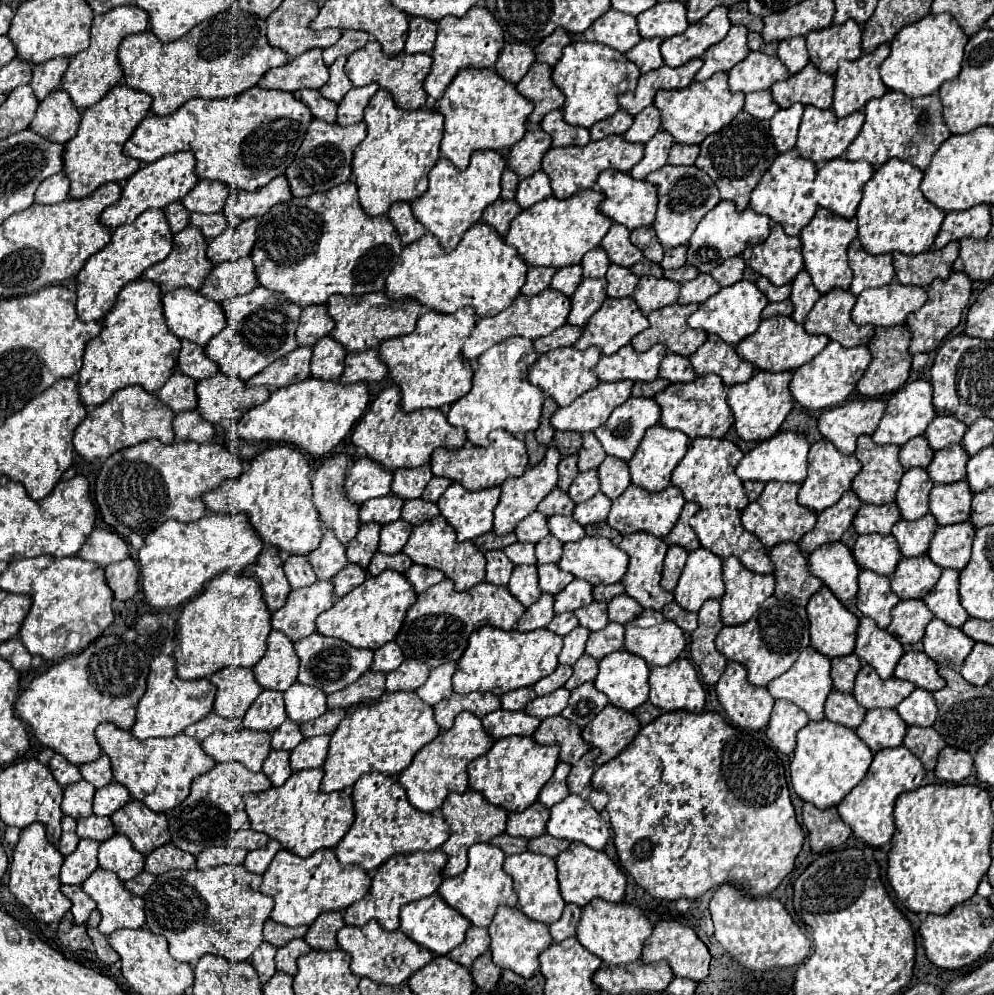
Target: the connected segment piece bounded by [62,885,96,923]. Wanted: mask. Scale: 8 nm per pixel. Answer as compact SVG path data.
M62 885L62 893L72 901L72 915L76 923L86 923L92 909L96 909L94 899L80 885Z

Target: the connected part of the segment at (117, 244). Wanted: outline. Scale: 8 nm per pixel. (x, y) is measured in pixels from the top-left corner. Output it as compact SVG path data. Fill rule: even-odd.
M148 209L134 223L126 223L126 225L118 227L112 233L110 245L106 245L102 251L94 253L76 277L76 281L78 281L78 285L76 285L78 317L84 321L104 319L104 315L114 307L118 293L122 291L122 287L126 283L140 279L140 275L148 267L164 261L164 257L170 255L172 245L174 245L172 241L174 241L174 233L170 231L164 209Z

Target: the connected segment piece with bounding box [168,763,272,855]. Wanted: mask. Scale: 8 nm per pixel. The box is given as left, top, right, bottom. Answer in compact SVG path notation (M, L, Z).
M218 763L208 773L196 777L192 781L190 795L178 807L174 807L172 813L168 813L172 843L192 855L198 855L208 847L226 845L228 839L248 821L242 795L250 791L266 791L270 787L272 783L262 771L252 773L242 763Z

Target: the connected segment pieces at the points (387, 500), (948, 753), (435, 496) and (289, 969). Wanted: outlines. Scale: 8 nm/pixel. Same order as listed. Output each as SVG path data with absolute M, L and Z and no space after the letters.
M388 493L386 497L364 501L360 507L360 521L362 523L378 521L380 525L392 523L392 521L400 519L402 505L404 505L404 499L398 499L394 493Z
M944 747L938 755L938 765L934 769L936 777L948 783L960 783L974 769L974 757L958 747Z
M432 477L432 481L426 485L426 489L424 489L424 493L422 493L422 499L436 503L436 501L440 499L440 495L448 489L450 483L452 483L452 481L446 479L446 477Z
M294 939L288 945L280 947L276 953L276 967L278 971L284 971L288 975L296 975L296 959L300 955L310 953L312 947L304 939Z

